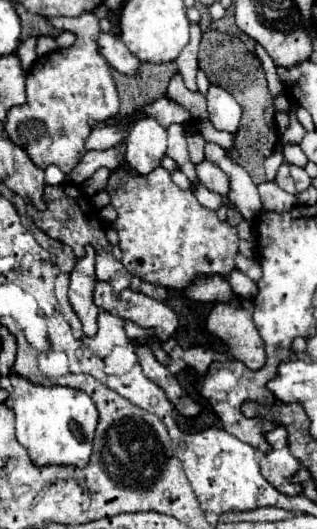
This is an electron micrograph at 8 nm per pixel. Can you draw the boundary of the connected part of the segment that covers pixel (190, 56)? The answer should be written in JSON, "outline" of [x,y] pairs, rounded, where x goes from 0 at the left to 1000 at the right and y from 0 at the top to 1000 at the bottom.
{"outline":[[[599,53],[599,79],[568,98],[568,106],[555,110],[562,136],[574,140],[580,159],[599,174],[625,174],[618,140],[625,140],[625,87],[631,87],[631,76],[637,76],[637,57],[631,53]]]}

